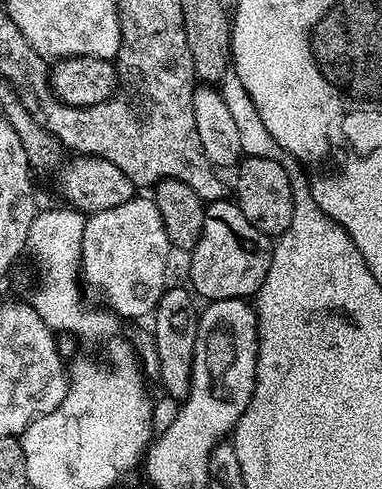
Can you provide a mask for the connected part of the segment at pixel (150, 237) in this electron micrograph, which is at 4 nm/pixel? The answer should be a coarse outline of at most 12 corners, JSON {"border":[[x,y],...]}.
{"border":[[151,196],[87,218],[80,277],[147,318],[172,246]]}

